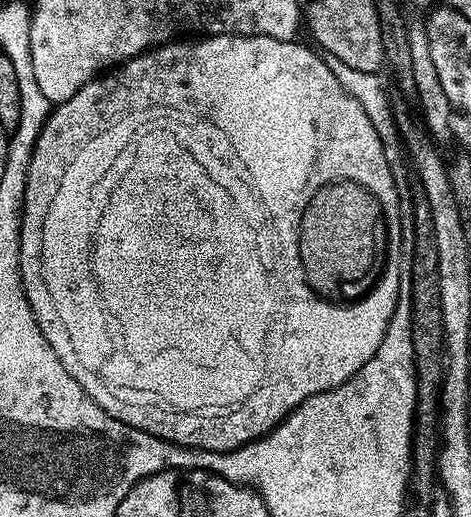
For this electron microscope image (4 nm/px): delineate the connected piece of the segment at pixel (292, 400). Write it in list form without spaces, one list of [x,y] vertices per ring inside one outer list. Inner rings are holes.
[[[212,34],[200,37],[198,40],[172,40],[148,50],[146,54],[138,54],[136,58],[131,58],[128,62],[122,63],[118,68],[112,69],[102,76],[92,78],[72,98],[58,103],[49,114],[36,142],[23,197],[21,215],[23,226],[19,230],[19,271],[23,276],[23,291],[27,293],[27,299],[35,313],[37,324],[41,328],[45,340],[49,340],[53,352],[57,352],[61,364],[65,364],[65,368],[77,380],[77,384],[81,384],[81,388],[85,388],[85,392],[94,402],[101,404],[101,408],[105,408],[105,412],[109,412],[114,418],[126,423],[127,426],[132,426],[135,430],[145,430],[148,434],[163,439],[164,442],[170,442],[172,446],[186,446],[189,450],[226,452],[235,450],[238,446],[245,446],[249,442],[256,442],[258,438],[263,438],[271,433],[306,398],[312,398],[321,392],[345,384],[345,380],[352,378],[359,370],[355,366],[291,366],[291,362],[287,362],[287,366],[275,366],[275,334],[279,334],[279,346],[299,346],[299,342],[303,342],[303,346],[307,346],[307,338],[315,338],[315,346],[327,346],[327,350],[371,350],[375,354],[377,348],[381,348],[381,340],[389,328],[389,320],[393,316],[393,312],[399,307],[401,301],[399,285],[402,282],[404,285],[405,282],[405,254],[403,258],[405,247],[403,245],[403,225],[401,224],[401,204],[399,203],[401,187],[395,183],[395,174],[391,171],[392,159],[385,156],[381,136],[377,132],[377,128],[373,128],[373,120],[369,120],[369,116],[365,116],[365,108],[361,108],[361,104],[357,104],[355,97],[349,92],[345,92],[345,88],[341,88],[337,76],[333,76],[333,72],[329,68],[326,57],[322,53],[316,52],[310,45],[307,46],[302,46],[299,40],[277,40],[273,36],[257,36],[256,34]],[[331,182],[361,184],[361,188],[368,190],[381,204],[383,219],[387,225],[387,265],[383,267],[379,281],[362,298],[352,301],[350,304],[340,304],[335,300],[320,298],[307,283],[299,255],[299,225],[307,202],[313,200],[313,196],[321,187],[327,186]]]

